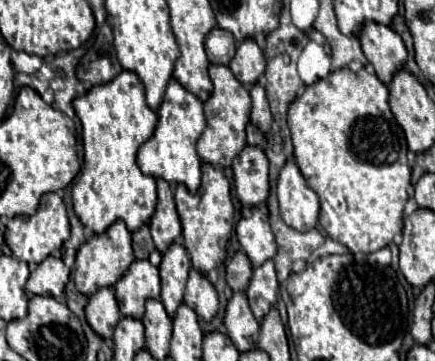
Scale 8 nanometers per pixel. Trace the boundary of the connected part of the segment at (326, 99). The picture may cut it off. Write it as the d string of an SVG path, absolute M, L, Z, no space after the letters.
M350 68L334 70L330 76L318 80L312 86L306 86L304 94L292 102L292 106L288 108L288 128L290 128L290 134L292 134L292 142L294 142L294 160L296 160L296 166L300 168L300 172L306 178L308 186L320 198L320 224L326 230L326 234L332 240L348 246L350 252L366 252L366 254L370 254L370 252L376 252L376 250L388 246L396 238L396 234L402 232L402 226L404 226L404 222L402 222L402 218L404 218L404 204L408 200L408 192L410 192L411 186L411 168L408 166L408 146L406 146L406 138L404 138L402 128L398 126L394 114L390 112L390 106L388 106L388 88L376 78L376 74L370 74L364 68L358 70L358 72L352 72Z

